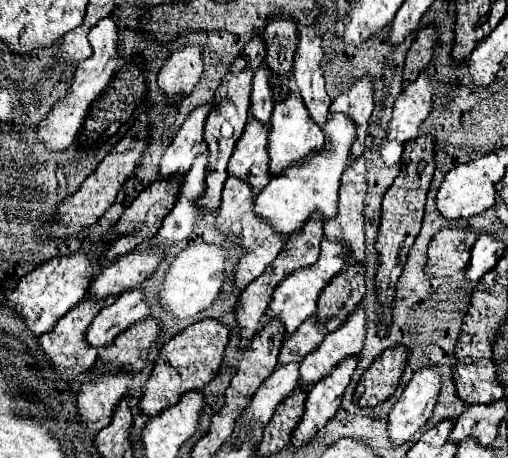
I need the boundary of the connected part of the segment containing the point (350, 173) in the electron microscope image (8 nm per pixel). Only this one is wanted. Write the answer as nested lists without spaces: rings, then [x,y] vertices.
[[[351,157],[341,177],[337,215],[323,223],[323,233],[331,241],[349,241],[353,257],[349,265],[363,261],[365,233],[363,233],[363,197],[365,197],[365,165],[363,157]]]

